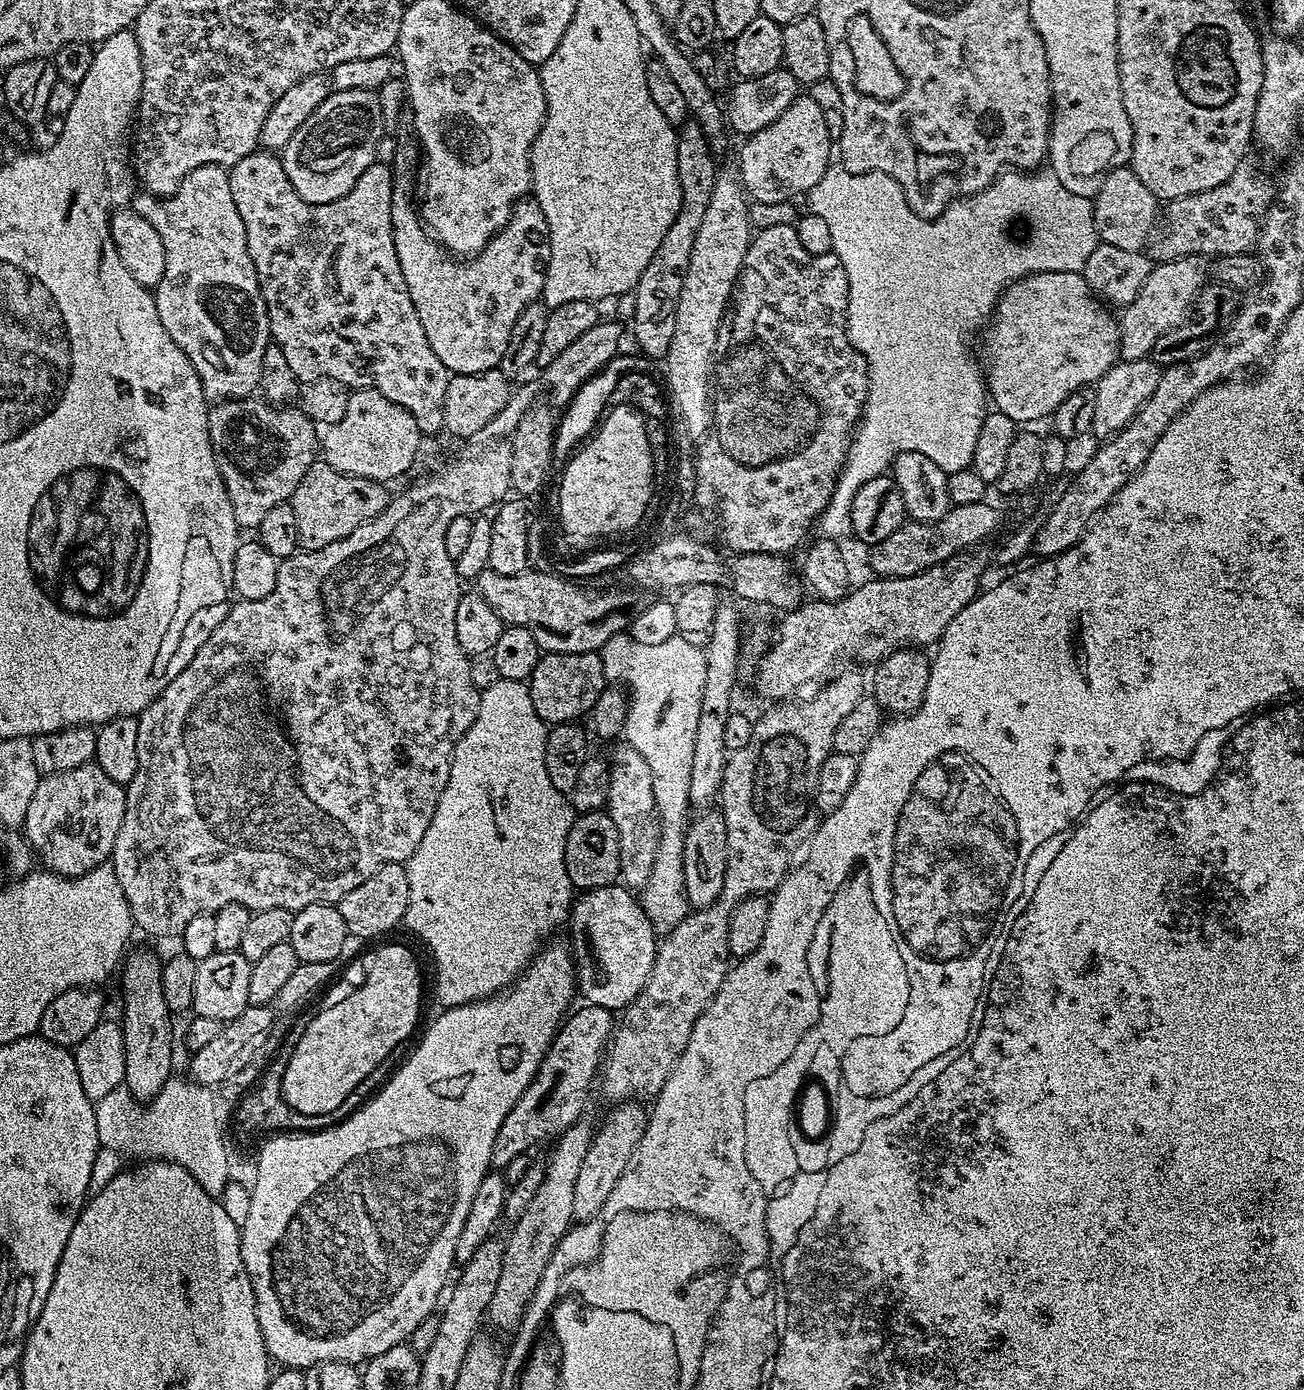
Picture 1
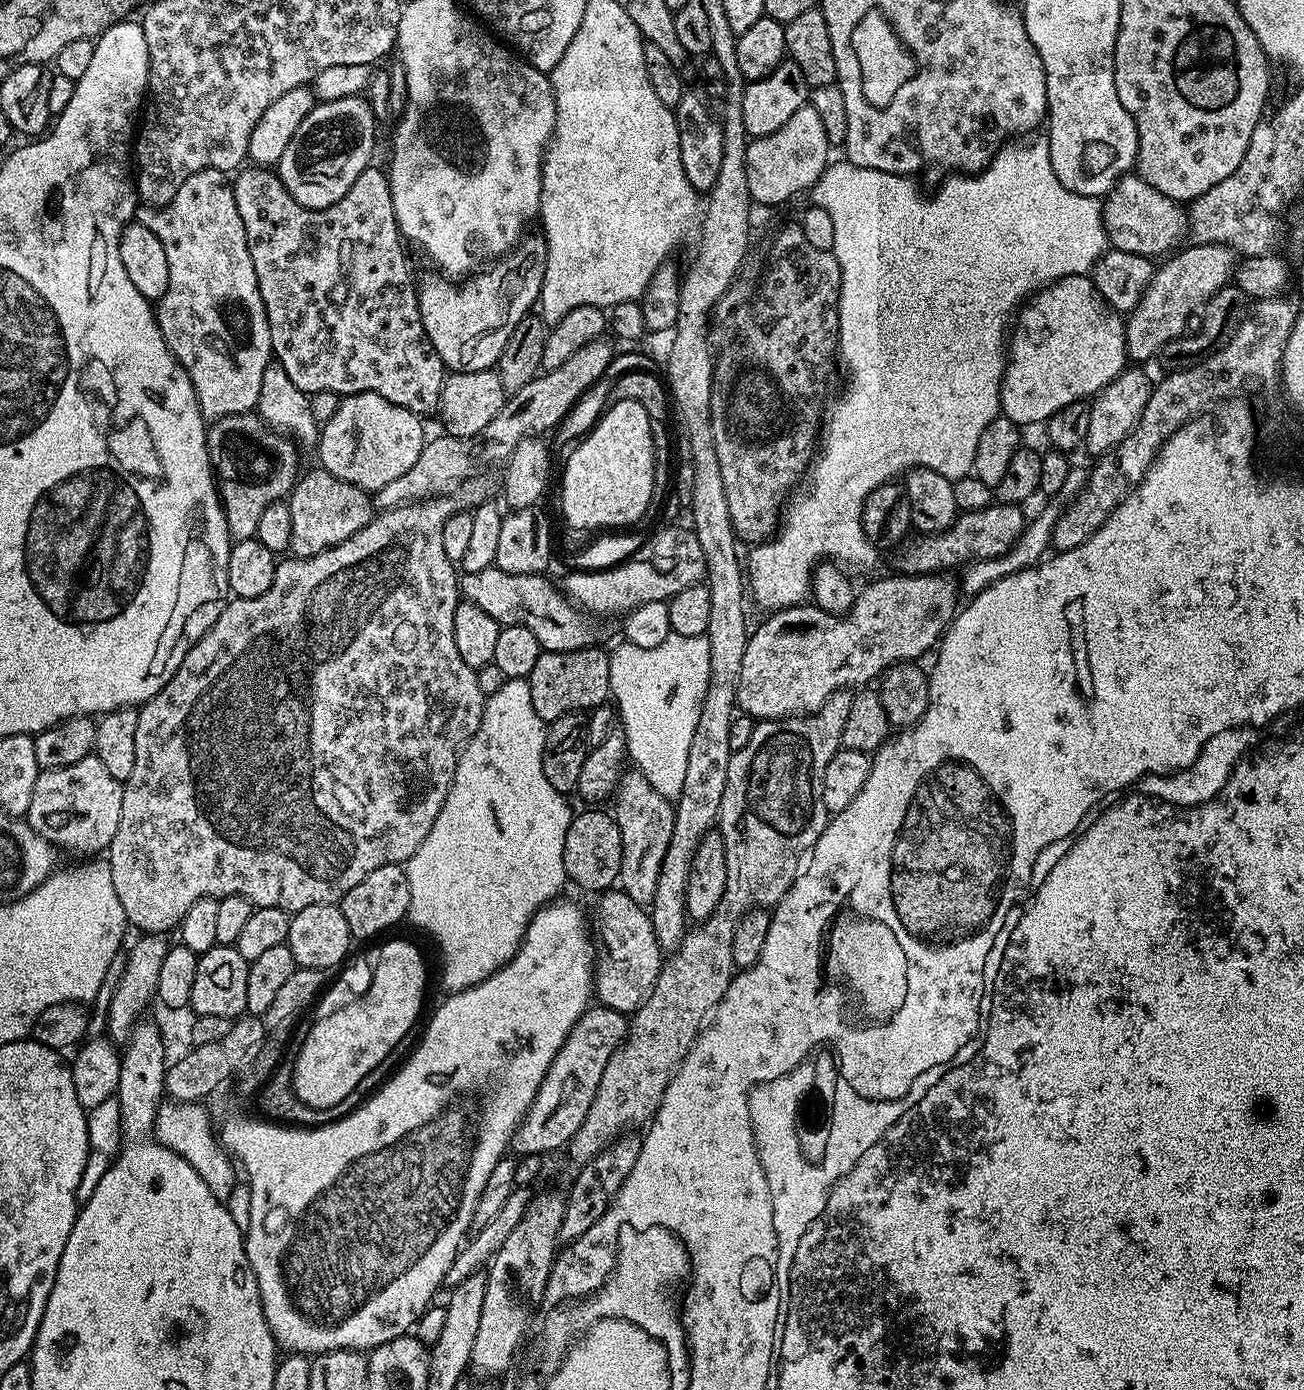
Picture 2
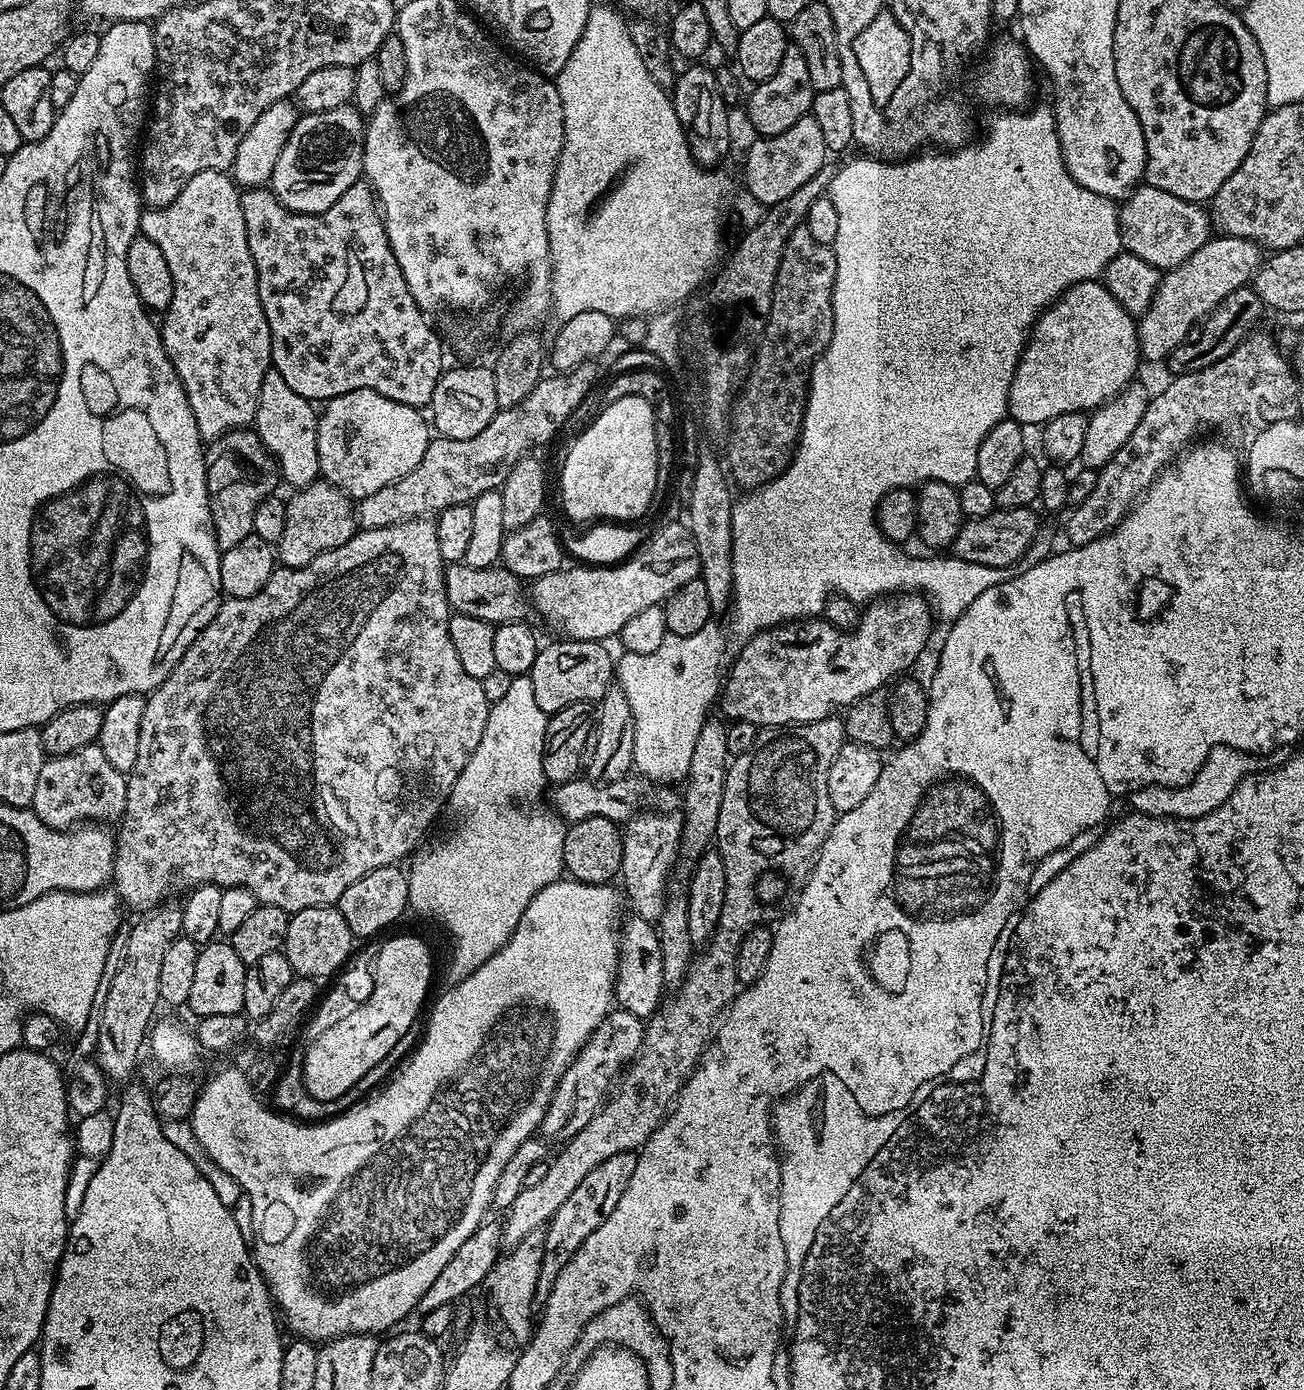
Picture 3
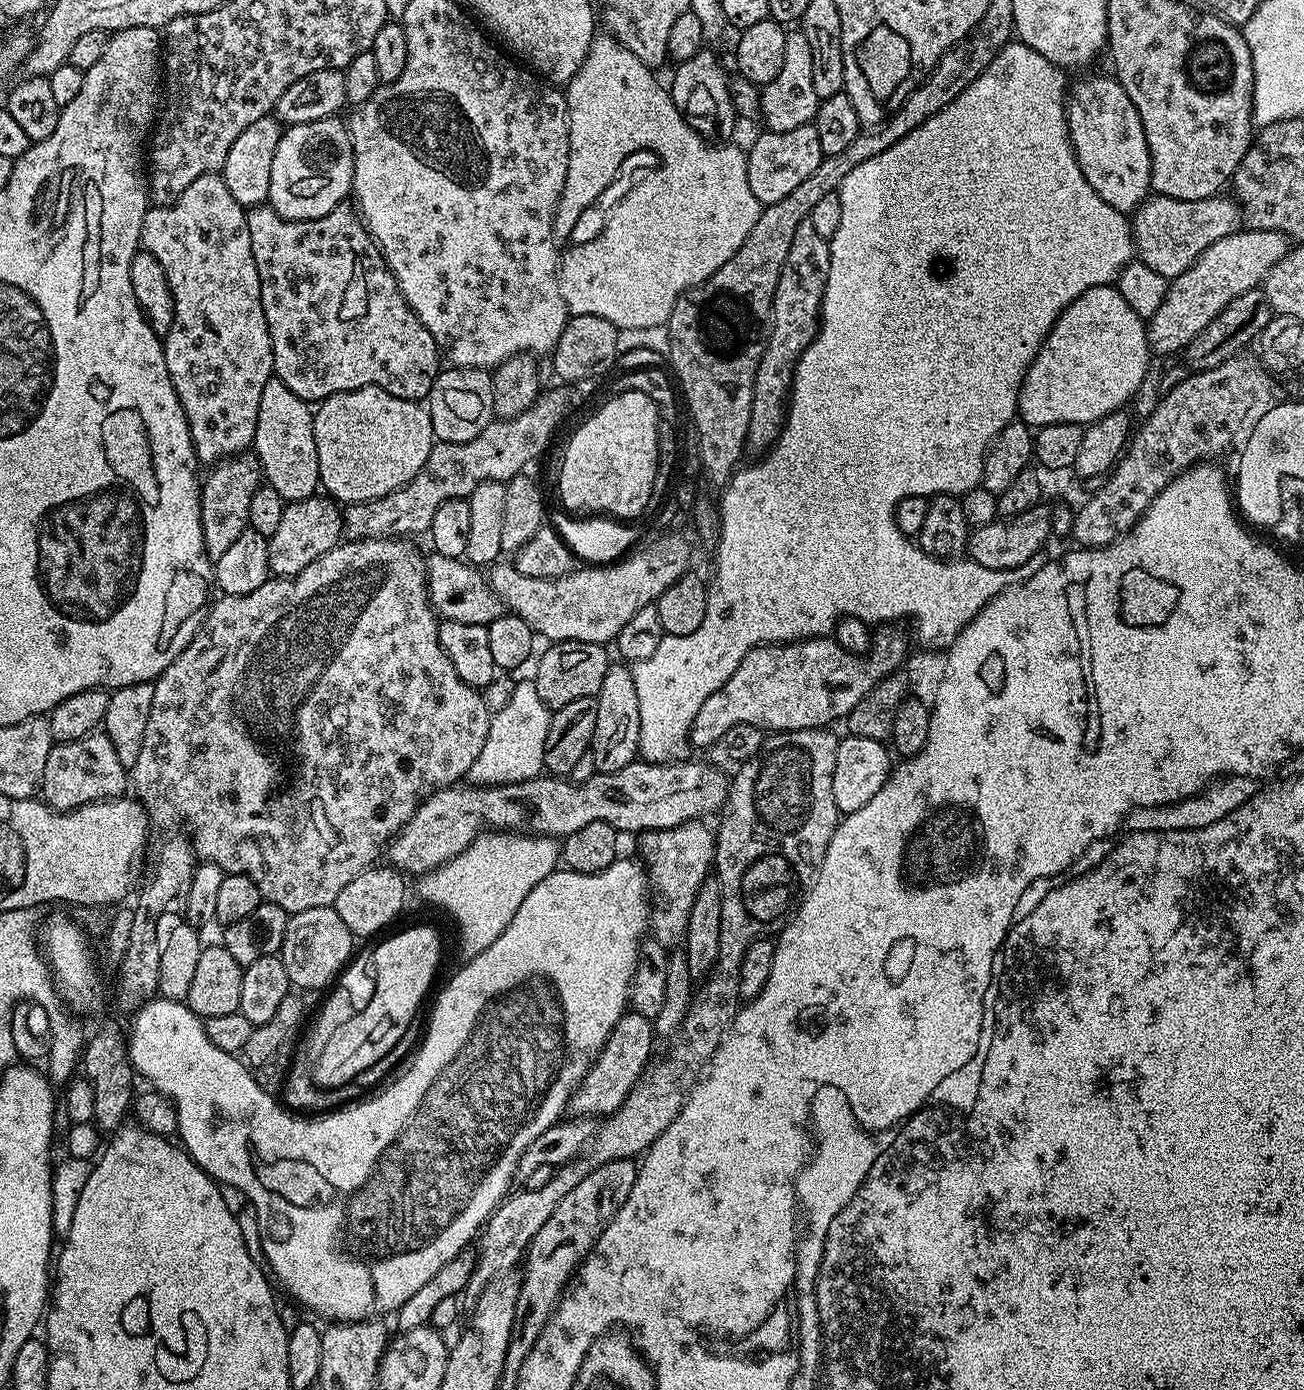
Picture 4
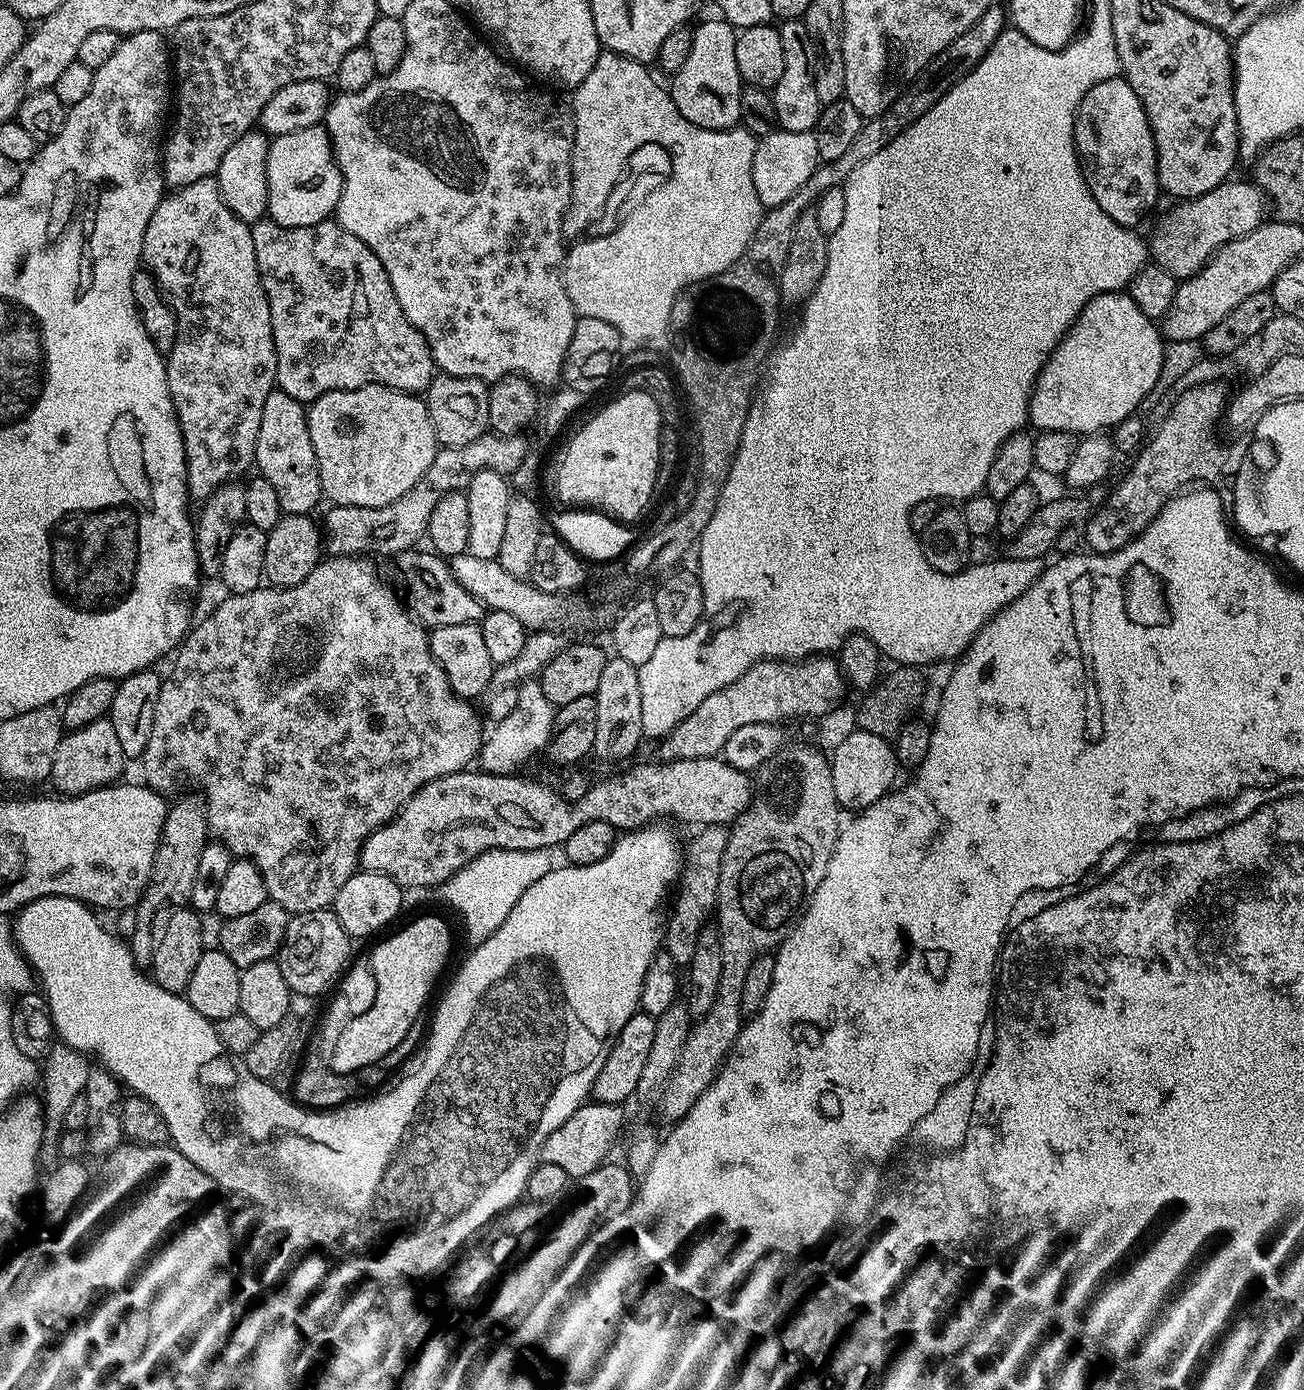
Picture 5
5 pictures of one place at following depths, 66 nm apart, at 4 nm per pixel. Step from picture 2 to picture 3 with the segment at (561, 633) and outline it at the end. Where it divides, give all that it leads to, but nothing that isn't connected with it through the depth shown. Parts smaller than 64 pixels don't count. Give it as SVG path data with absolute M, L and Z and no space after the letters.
M452 562L445 567L444 585L448 607L453 613L470 614L470 618L482 618L482 622L493 626L523 621L524 615L530 612L525 585L520 577L503 566L475 568L463 562Z

